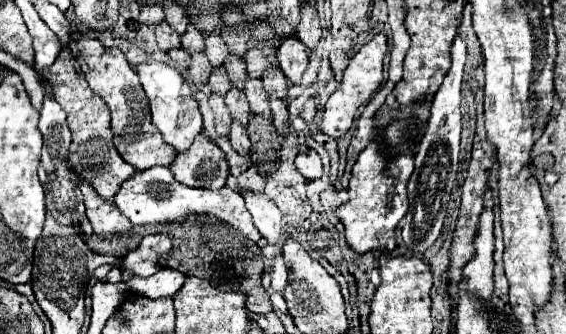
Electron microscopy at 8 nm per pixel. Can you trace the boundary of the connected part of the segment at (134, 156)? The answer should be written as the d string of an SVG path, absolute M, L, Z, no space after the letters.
M80 35L83 37L83 50L77 52L77 37L69 44L69 48L78 60L81 71L89 83L92 91L95 91L111 109L111 129L115 135L115 147L119 151L119 155L131 163L135 169L149 169L155 165L165 165L169 167L175 159L175 149L171 149L171 145L167 145L159 133L159 129L155 129L155 125L151 123L151 109L147 105L147 97L143 97L143 87L139 83L137 71L127 63L125 55L117 49L117 47L103 47L97 39Z

